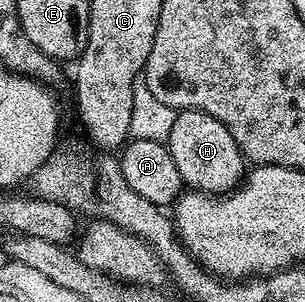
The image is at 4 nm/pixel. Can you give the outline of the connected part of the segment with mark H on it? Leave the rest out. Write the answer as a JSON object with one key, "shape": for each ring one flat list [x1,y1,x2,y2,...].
{"shape":[[182,110,177,115,168,140,171,160,179,168,182,183,190,191,202,194,223,194,240,183,247,173,247,160,235,144,231,132,215,116,202,110]]}

